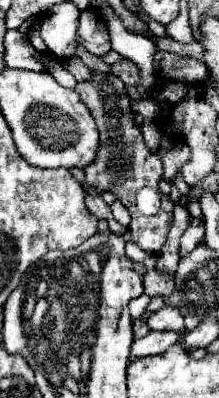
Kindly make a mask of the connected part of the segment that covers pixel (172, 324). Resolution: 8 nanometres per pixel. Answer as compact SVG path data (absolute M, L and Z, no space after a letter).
M163 306L159 312L151 314L147 318L147 324L151 330L173 330L173 332L179 332L183 334L185 332L185 324L183 324L183 314L179 312L179 308L173 308L173 306Z

